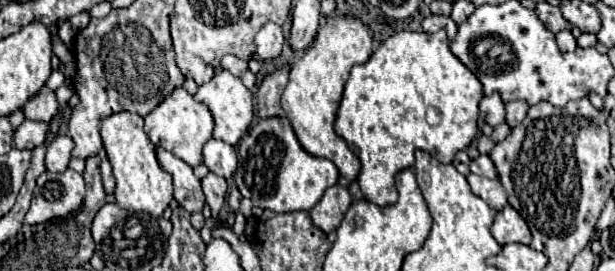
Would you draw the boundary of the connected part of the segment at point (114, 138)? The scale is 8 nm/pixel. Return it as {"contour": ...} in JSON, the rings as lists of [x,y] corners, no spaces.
{"contour":[[[129,111],[109,115],[107,119],[103,119],[101,139],[107,151],[109,163],[113,167],[113,175],[117,179],[117,189],[115,189],[117,205],[121,209],[145,211],[155,217],[163,215],[165,207],[173,199],[173,185],[171,185],[173,177],[161,169],[155,145],[143,131],[143,117]]]}

